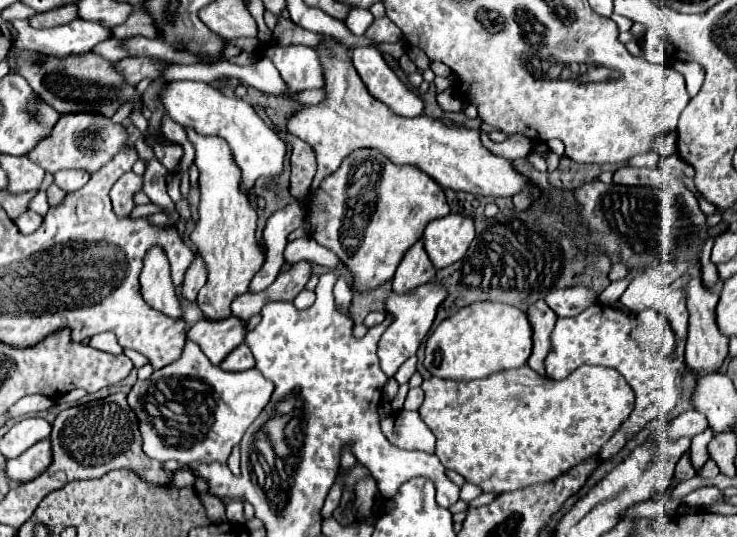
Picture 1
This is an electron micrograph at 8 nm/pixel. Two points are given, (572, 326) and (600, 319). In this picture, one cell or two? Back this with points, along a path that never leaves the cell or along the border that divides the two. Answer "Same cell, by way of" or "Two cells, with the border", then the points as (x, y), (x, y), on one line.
Same cell, by way of (596, 321)

